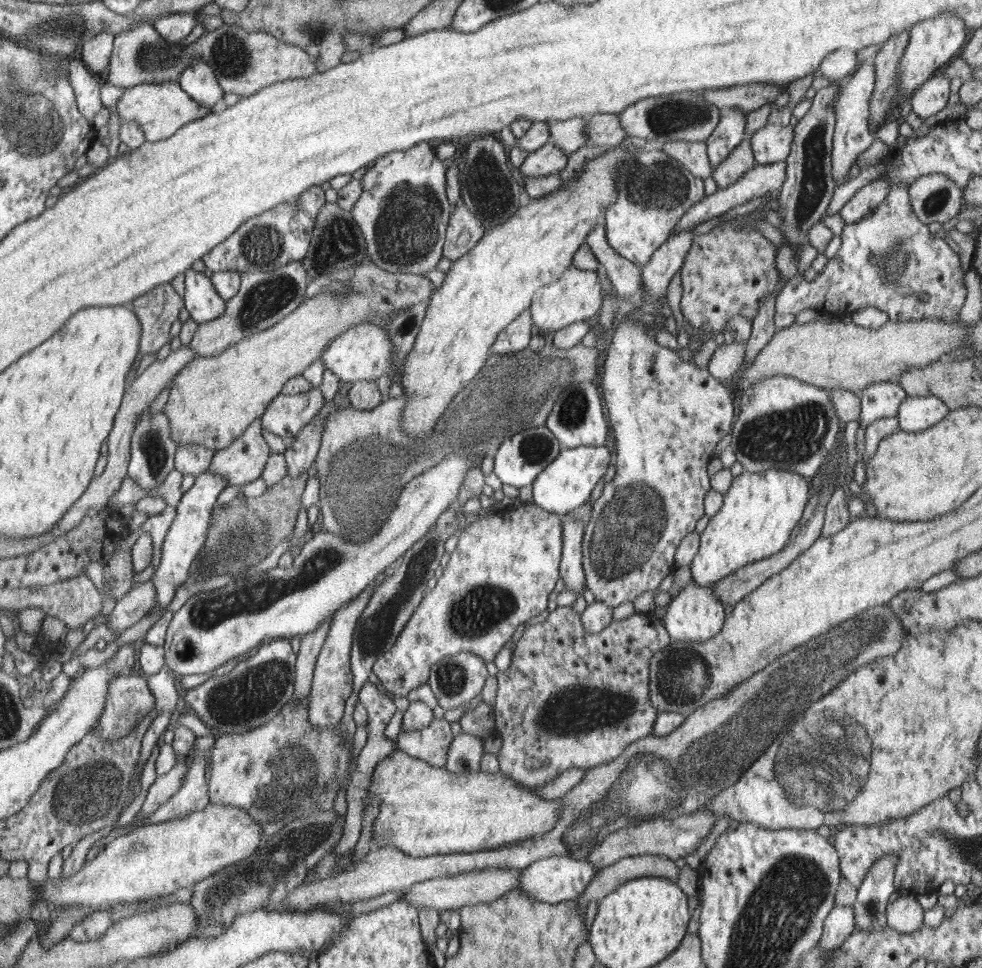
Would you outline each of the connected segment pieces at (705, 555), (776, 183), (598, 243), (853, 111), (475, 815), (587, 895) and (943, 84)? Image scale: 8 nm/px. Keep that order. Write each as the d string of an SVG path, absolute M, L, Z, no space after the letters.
M768 470L766 472L744 471L733 477L730 488L723 494L724 504L719 512L708 521L700 533L700 548L690 563L692 582L700 586L711 586L722 581L743 566L751 565L780 552L790 541L794 526L801 520L811 496L811 481L800 474L788 470Z
M786 161L767 165L759 165L756 163L752 169L746 171L734 184L731 184L725 189L718 189L716 193L704 197L704 200L700 201L700 204L696 204L688 209L688 212L684 213L683 220L671 231L670 237L678 236L682 232L687 232L689 228L696 227L702 222L718 217L728 212L731 208L750 201L751 198L760 198L760 196L765 196L766 193L780 190L786 180L786 166Z
M600 221L591 231L586 243L595 254L595 258L606 269L612 287L621 298L641 301L643 289L641 288L641 266L629 262L617 254L607 242L605 236L605 222Z
M871 62L863 64L842 82L838 96L834 98L832 107L836 111L835 129L833 134L832 149L832 176L837 185L848 181L848 172L855 163L856 158L868 150L868 147L874 142L873 131L870 128L870 99L876 83L876 72Z
M397 748L376 766L364 806L375 796L380 799L380 808L372 824L372 841L381 842L383 847L398 848L414 857L495 850L541 838L556 826L562 812L560 799L544 799L536 790L516 784L502 771L460 776L444 768L432 767L423 759L406 755Z
M656 855L626 857L614 865L599 870L598 876L587 886L586 892L577 900L578 905L588 908L591 901L599 904L608 894L614 893L620 885L640 877L656 877L678 881L679 870L676 861Z
M942 74L930 76L930 79L918 88L912 96L911 112L926 119L938 114L940 110L944 110L948 106L950 83L951 80Z

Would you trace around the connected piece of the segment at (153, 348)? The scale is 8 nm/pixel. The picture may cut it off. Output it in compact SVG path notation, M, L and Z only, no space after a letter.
M169 283L156 286L130 305L143 324L142 356L156 354L164 344L168 344L170 328L179 319L182 307L185 307L184 298L175 294Z

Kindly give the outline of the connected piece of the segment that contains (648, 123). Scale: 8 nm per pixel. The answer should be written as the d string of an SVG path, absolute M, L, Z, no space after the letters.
M698 93L664 94L654 96L654 98L646 98L618 113L620 123L622 123L627 136L649 138L650 140L658 140L658 142L662 140L665 143L705 141L718 128L719 118L722 115L723 110L704 99L704 95L699 96Z

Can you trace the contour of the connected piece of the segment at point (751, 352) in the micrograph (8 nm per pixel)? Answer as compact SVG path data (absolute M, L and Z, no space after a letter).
M781 290L768 298L763 308L759 310L752 320L752 332L746 342L746 352L744 356L743 366L741 368L746 371L760 354L760 350L770 342L778 330L775 327L774 313L775 313L775 298L779 296Z

